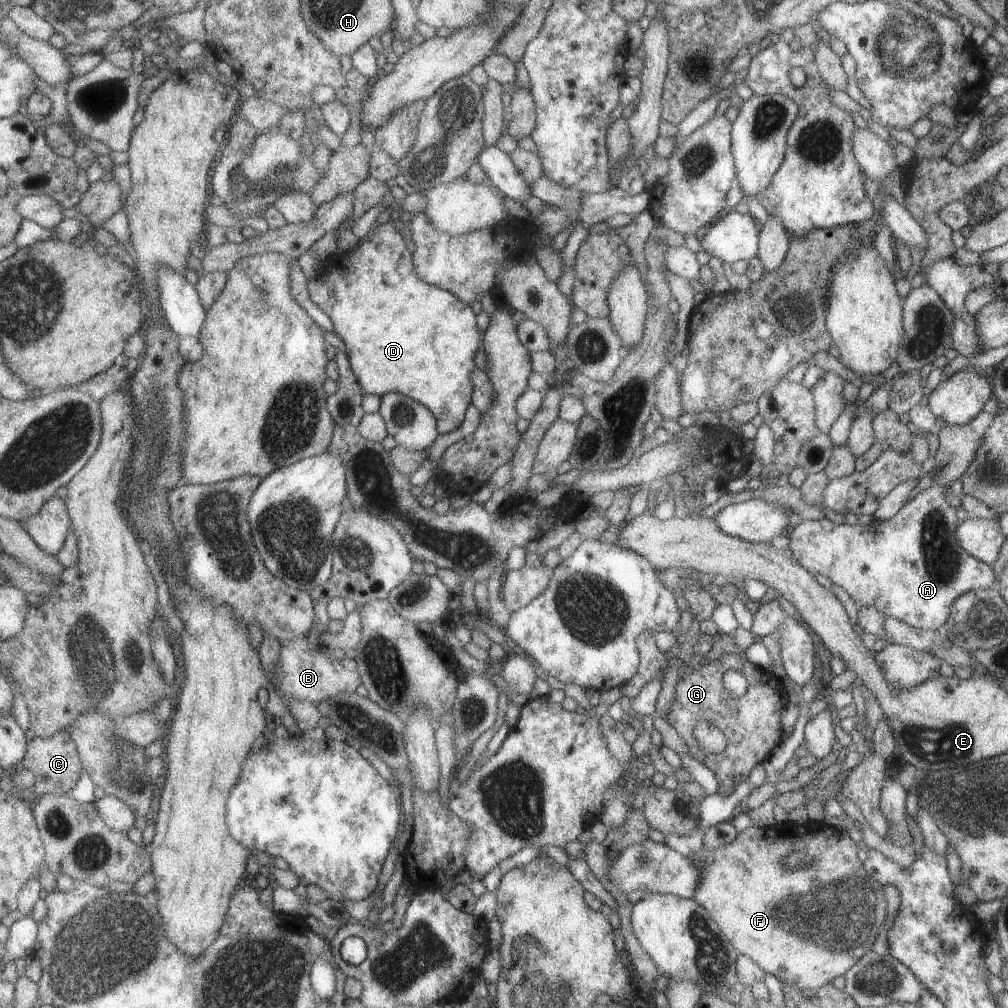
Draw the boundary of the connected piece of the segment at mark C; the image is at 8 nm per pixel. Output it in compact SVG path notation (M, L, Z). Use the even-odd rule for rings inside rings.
M31 728L26 733L28 738L26 757L20 763L4 771L1 788L6 793L17 795L19 798L29 801L31 804L35 804L38 798L45 796L47 793L63 795L72 791L81 780L85 768L81 762L80 752L78 751L77 743L70 733L70 729L60 730L59 733L49 738L41 738ZM25 769L34 774L35 782L32 787L19 789L13 784L13 774L17 774L17 772Z

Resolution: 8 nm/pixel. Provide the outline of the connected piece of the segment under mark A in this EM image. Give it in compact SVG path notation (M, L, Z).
M986 412L977 413L964 425L945 425L937 430L938 448L933 460L936 466L931 473L934 478L931 487L923 489L907 501L891 518L861 525L834 523L828 518L802 520L788 534L788 549L795 560L810 574L821 574L833 584L842 588L855 602L858 608L873 607L882 617L891 617L904 622L907 626L932 631L941 630L947 620L950 606L963 593L977 589L995 587L994 572L990 565L973 558L958 545L955 540L955 528L958 525L955 517L955 504L949 504L943 497L944 487L956 479L969 466L974 452L980 445L984 430L991 424L992 416Z

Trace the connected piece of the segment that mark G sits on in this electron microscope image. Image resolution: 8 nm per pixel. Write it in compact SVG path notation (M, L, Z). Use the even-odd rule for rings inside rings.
M723 653L718 659L697 670L679 667L680 679L677 680L674 700L666 716L673 730L680 736L687 754L711 770L716 778L716 793L727 796L739 781L748 778L755 763L761 763L772 754L772 748L783 739L780 723L780 710L786 703L786 684L783 678L773 671L756 669L749 661L735 653ZM727 671L742 674L747 681L745 692L733 698L723 688L722 676ZM699 721L707 721L726 738L726 747L720 753L707 753L698 746L693 731Z

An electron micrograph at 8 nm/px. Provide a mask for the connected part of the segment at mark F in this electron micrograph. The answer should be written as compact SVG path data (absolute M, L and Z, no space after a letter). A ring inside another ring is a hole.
M808 820L802 825L793 823L792 821L783 821L773 824L770 827L748 827L740 832L736 832L734 840L723 844L713 850L708 850L704 846L701 851L686 858L698 871L698 886L695 886L692 898L709 916L714 919L718 926L721 936L729 942L729 944L743 956L749 957L757 966L761 967L765 973L772 974L783 985L795 986L797 989L817 991L817 988L829 983L836 976L842 976L844 972L855 964L858 958L861 958L870 946L873 944L875 937L881 930L883 922L885 922L885 906L886 900L880 885L874 881L864 869L863 863L857 859L855 854L858 846L845 831L836 827L829 827L824 821ZM793 851L805 853L812 858L809 865L804 865L795 870L787 870L782 866L784 856Z

